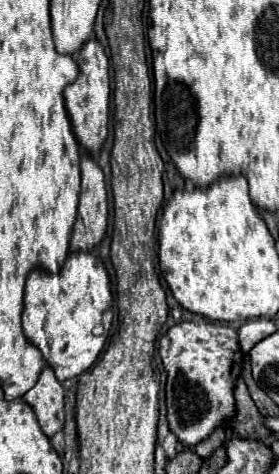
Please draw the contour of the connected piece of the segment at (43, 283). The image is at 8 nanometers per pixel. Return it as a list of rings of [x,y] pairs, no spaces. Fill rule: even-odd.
[[[90,251],[70,253],[58,275],[52,275],[40,267],[30,271],[24,289],[22,329],[30,343],[42,351],[58,381],[82,375],[98,359],[110,333],[112,301],[114,299],[106,267]],[[98,325],[102,325],[100,335],[94,333]]]

